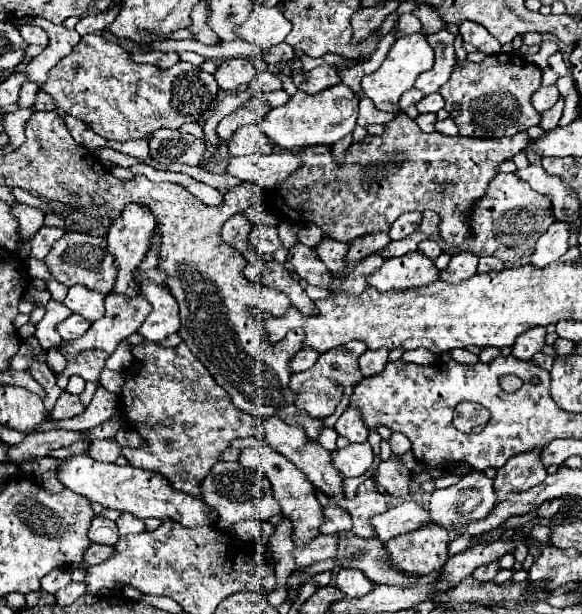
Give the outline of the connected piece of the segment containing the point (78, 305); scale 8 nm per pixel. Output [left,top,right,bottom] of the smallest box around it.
[64,285,104,321]

